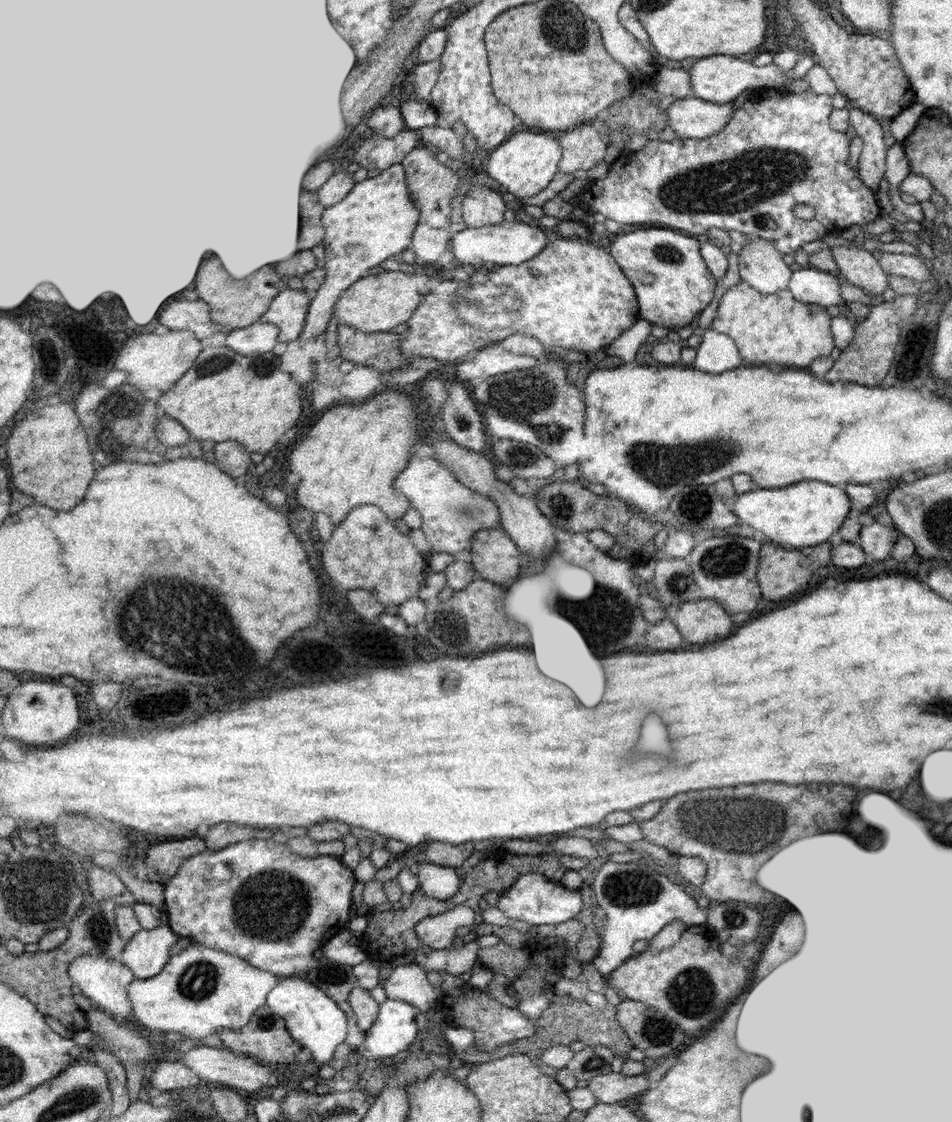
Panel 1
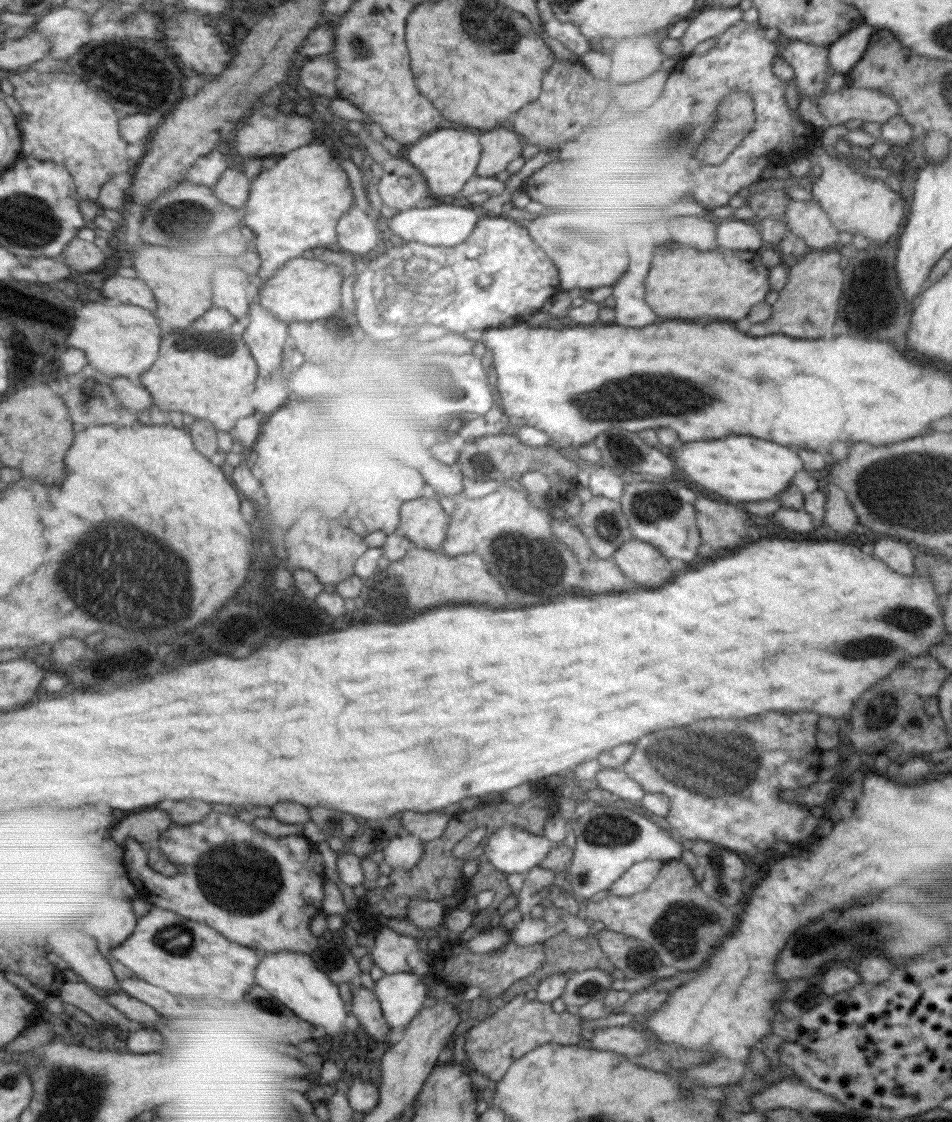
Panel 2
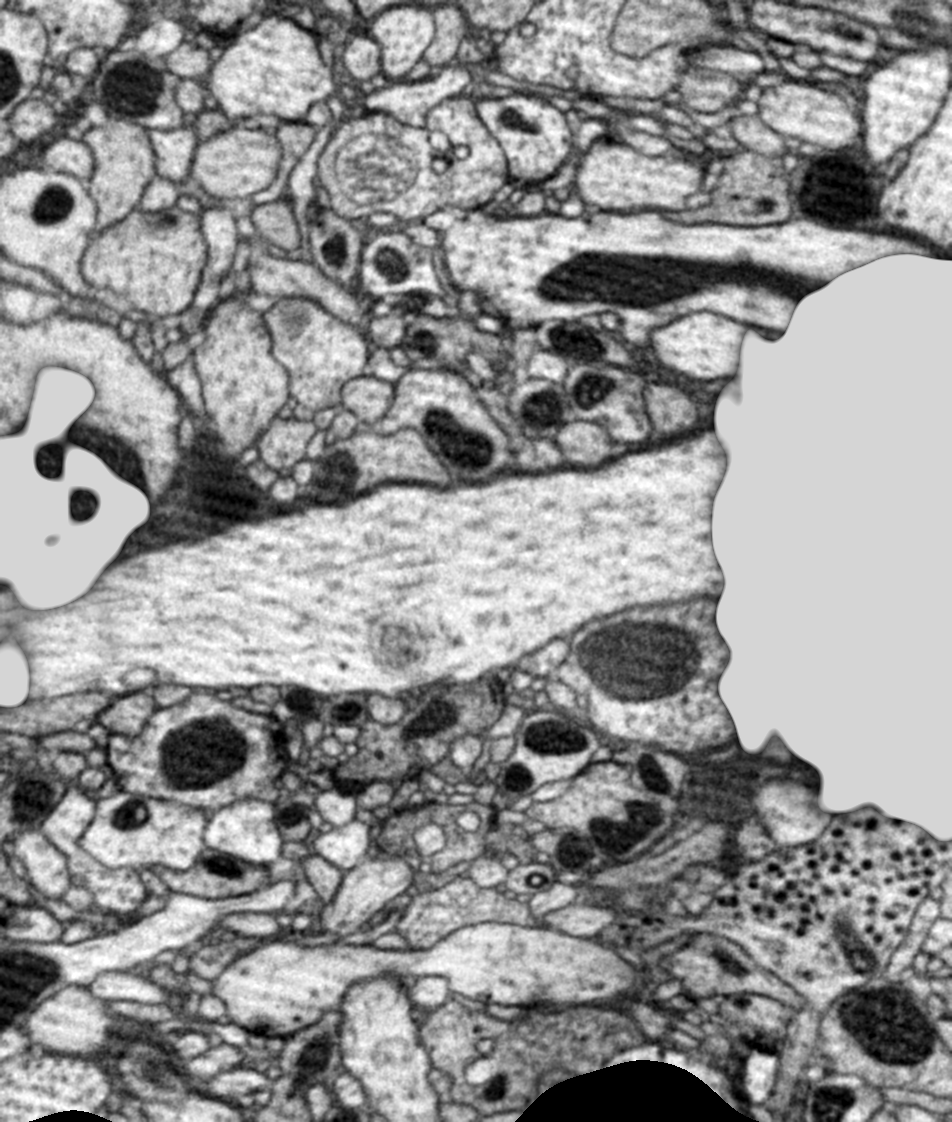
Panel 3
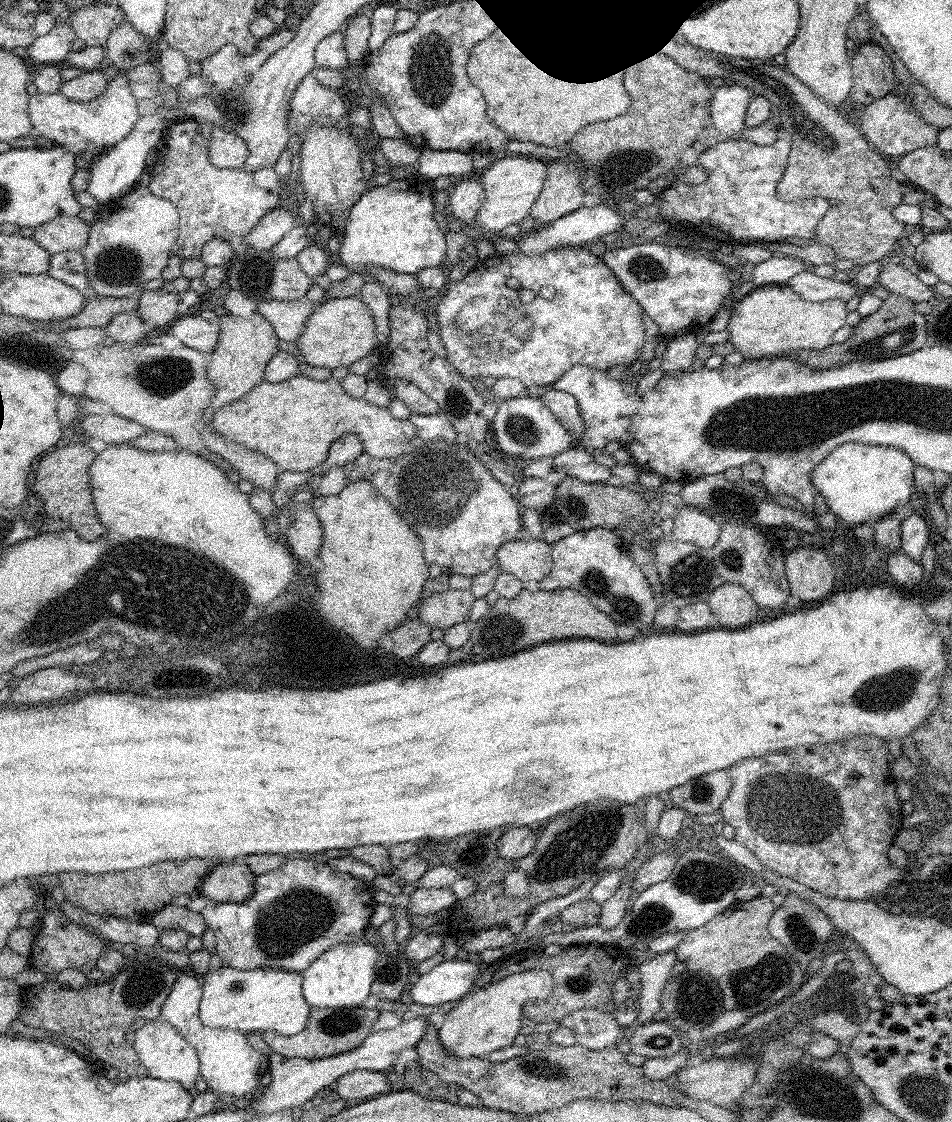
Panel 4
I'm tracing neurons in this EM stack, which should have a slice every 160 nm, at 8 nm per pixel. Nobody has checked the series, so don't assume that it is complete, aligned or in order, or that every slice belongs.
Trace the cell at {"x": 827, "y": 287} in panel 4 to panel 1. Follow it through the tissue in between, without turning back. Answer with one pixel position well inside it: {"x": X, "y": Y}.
{"x": 761, "y": 266}

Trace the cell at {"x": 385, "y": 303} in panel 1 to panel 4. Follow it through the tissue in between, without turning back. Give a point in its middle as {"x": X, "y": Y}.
{"x": 342, "y": 331}

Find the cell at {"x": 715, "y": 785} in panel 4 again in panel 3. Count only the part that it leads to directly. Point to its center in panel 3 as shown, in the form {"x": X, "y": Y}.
{"x": 544, "y": 663}

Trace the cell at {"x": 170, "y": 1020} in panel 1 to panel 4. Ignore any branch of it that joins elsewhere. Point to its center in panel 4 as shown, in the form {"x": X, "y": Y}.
{"x": 263, "y": 1000}

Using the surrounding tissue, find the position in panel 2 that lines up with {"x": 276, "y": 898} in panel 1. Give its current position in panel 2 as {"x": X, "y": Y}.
{"x": 245, "y": 873}

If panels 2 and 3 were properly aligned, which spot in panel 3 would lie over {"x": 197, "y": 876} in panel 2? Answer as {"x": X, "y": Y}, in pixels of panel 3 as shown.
{"x": 165, "y": 752}

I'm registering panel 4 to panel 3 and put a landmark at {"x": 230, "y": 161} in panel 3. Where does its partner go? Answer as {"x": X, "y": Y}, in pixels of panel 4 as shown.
{"x": 349, "y": 330}

